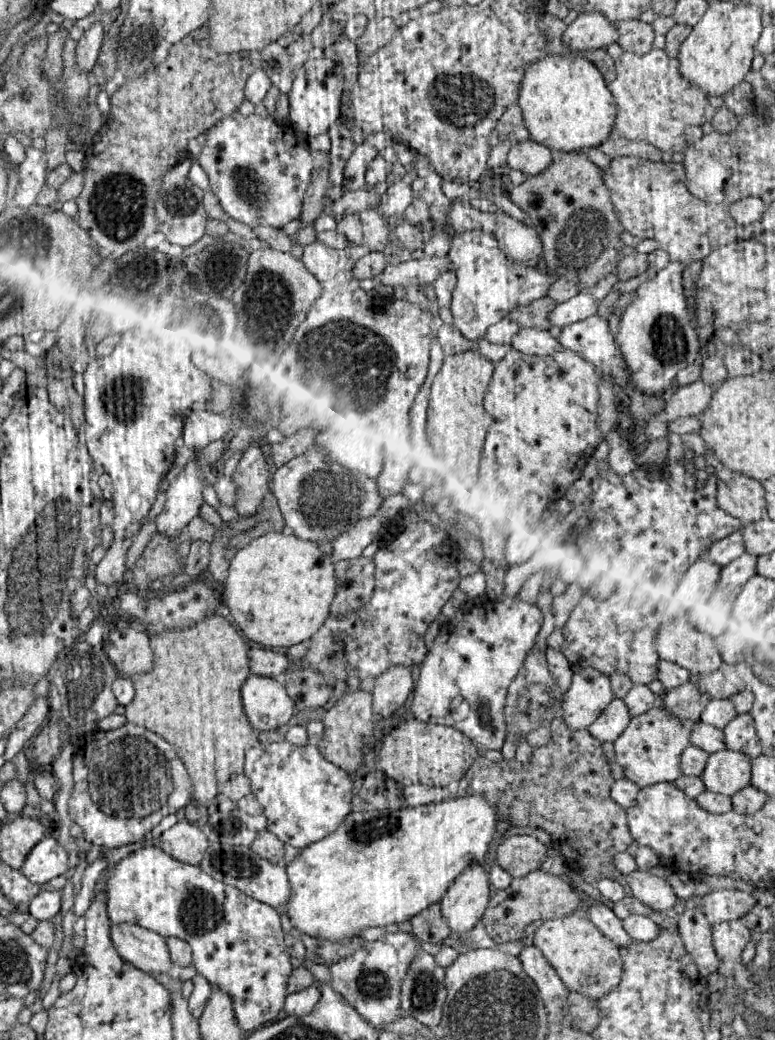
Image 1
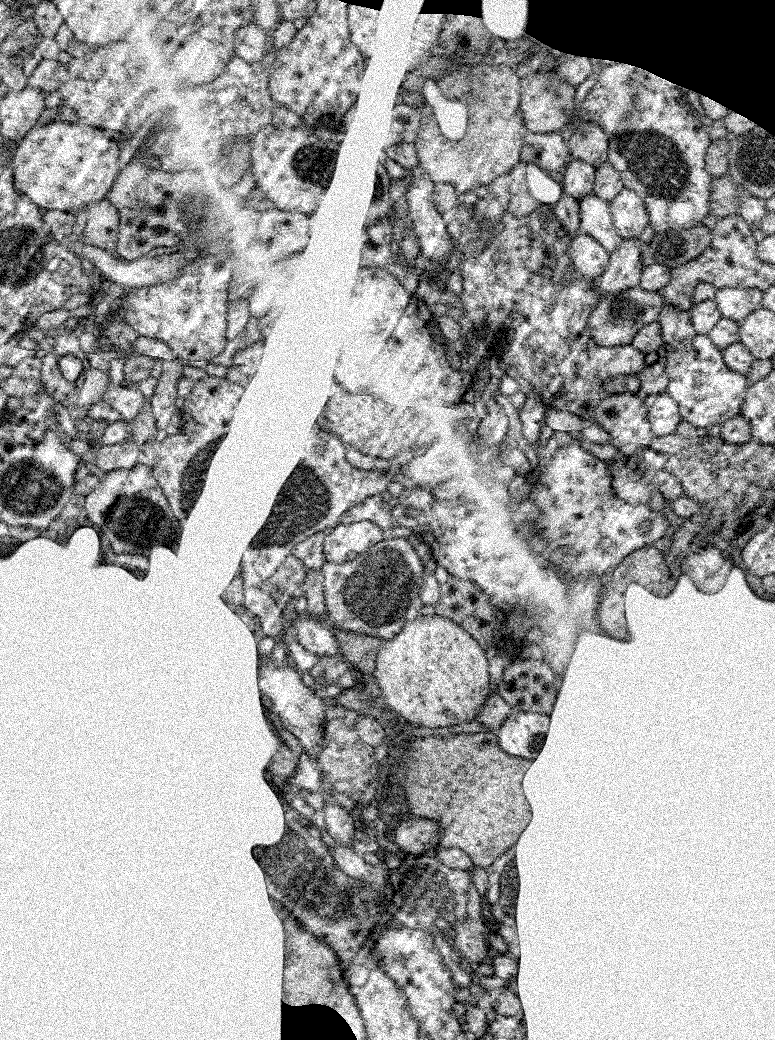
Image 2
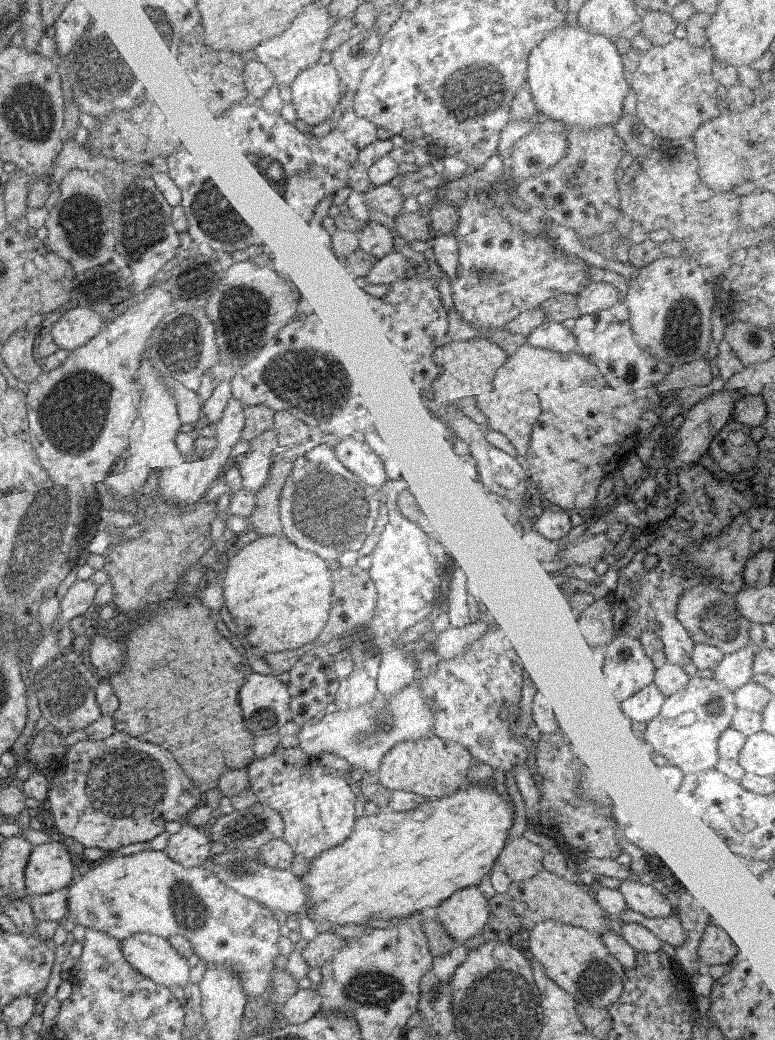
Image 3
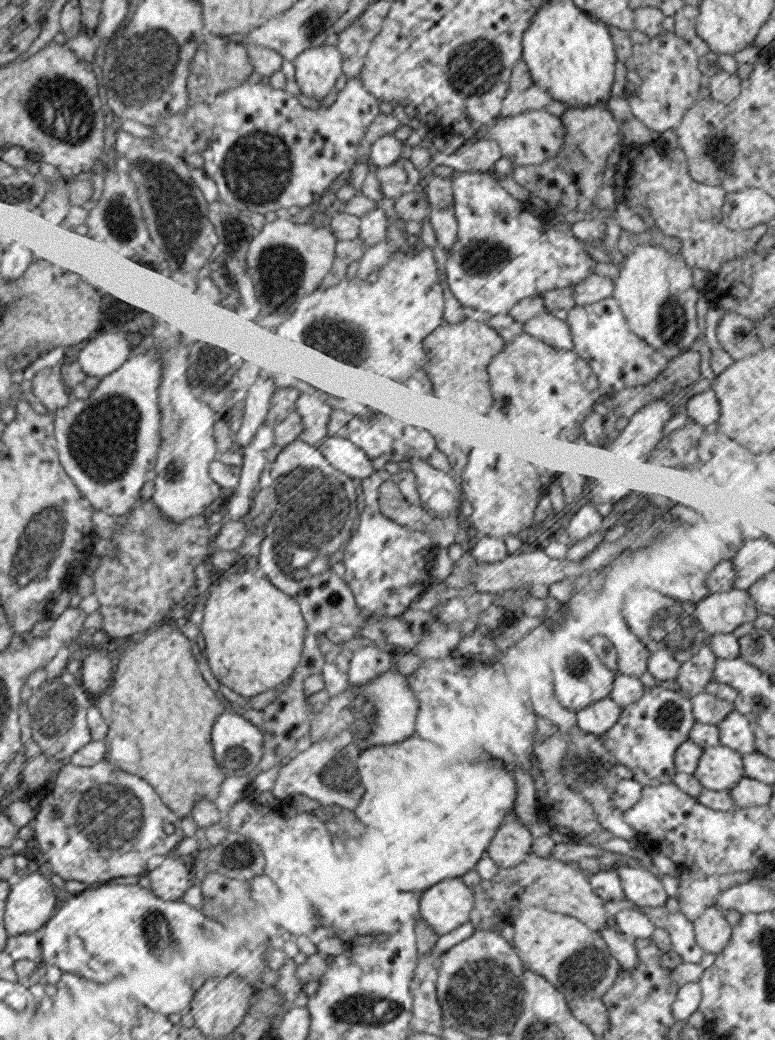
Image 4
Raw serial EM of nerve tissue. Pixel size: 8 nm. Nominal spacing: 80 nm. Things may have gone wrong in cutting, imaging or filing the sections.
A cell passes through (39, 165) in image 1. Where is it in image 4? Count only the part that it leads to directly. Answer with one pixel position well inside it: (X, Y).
(16, 259)

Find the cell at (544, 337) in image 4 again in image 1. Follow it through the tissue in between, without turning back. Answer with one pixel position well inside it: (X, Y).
(535, 342)

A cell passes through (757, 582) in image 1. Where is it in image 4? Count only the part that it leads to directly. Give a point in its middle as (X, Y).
(774, 593)

